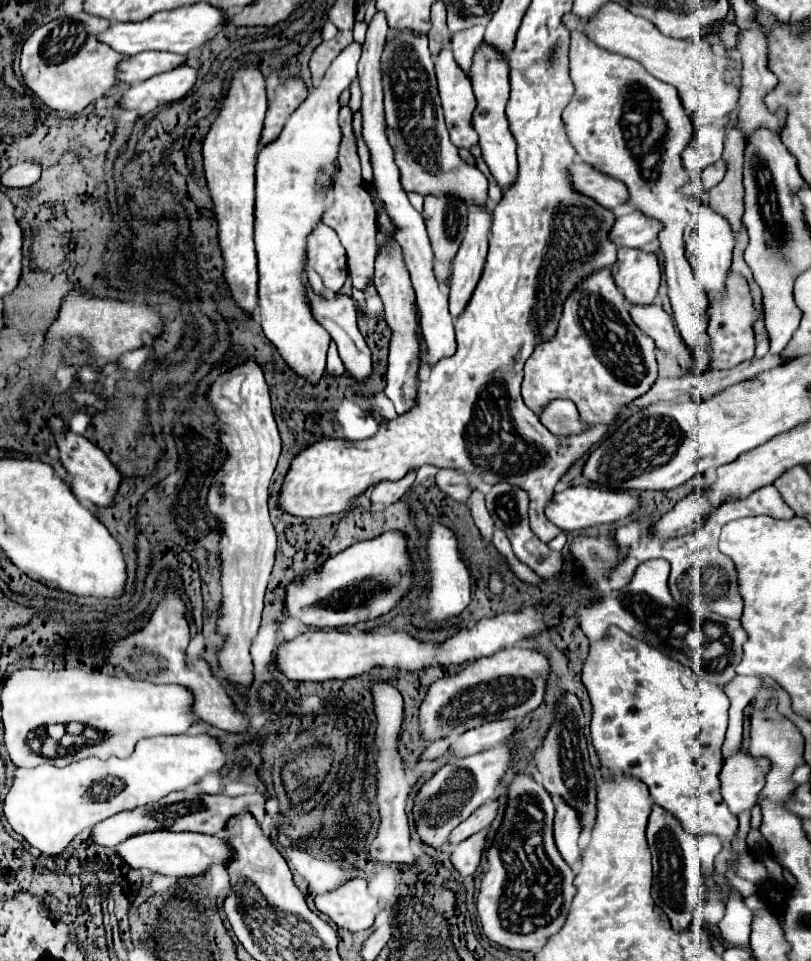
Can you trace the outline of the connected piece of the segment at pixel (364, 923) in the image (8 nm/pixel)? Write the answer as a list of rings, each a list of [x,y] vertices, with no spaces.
[[[361,877],[347,881],[331,893],[317,895],[315,905],[339,927],[347,927],[349,931],[361,931],[375,923],[377,899],[369,893],[367,883]]]

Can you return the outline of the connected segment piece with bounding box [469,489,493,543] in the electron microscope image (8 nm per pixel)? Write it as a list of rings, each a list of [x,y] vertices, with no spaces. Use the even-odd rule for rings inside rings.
[[[479,489],[473,491],[473,495],[471,495],[471,507],[469,509],[471,509],[473,521],[475,521],[481,537],[483,537],[483,541],[491,543],[491,539],[493,539],[493,519],[489,515],[487,507],[485,507],[485,495]]]

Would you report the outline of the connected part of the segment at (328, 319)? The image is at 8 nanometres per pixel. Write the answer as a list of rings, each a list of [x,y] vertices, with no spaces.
[[[311,291],[311,307],[315,311],[315,319],[319,319],[319,323],[323,323],[323,327],[329,331],[329,335],[333,337],[333,341],[339,347],[339,355],[345,363],[345,371],[353,377],[353,379],[365,379],[371,375],[371,351],[363,339],[363,335],[357,329],[355,323],[355,301],[347,295],[329,295],[327,299],[315,295]]]

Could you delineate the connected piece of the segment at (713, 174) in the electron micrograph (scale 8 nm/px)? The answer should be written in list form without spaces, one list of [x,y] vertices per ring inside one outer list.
[[[719,159],[717,163],[705,167],[701,171],[701,183],[703,183],[705,191],[709,191],[709,187],[713,187],[713,183],[719,183],[725,173],[727,173],[727,163],[723,159]]]

